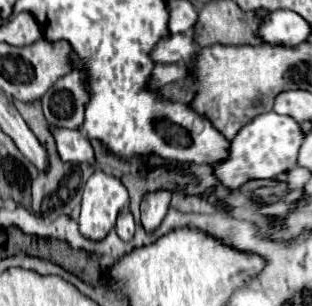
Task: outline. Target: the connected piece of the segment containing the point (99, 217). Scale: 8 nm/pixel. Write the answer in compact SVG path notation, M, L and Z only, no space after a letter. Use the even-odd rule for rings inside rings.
M96 170L82 194L78 230L88 240L104 240L116 226L116 214L128 206L128 192L114 176Z

